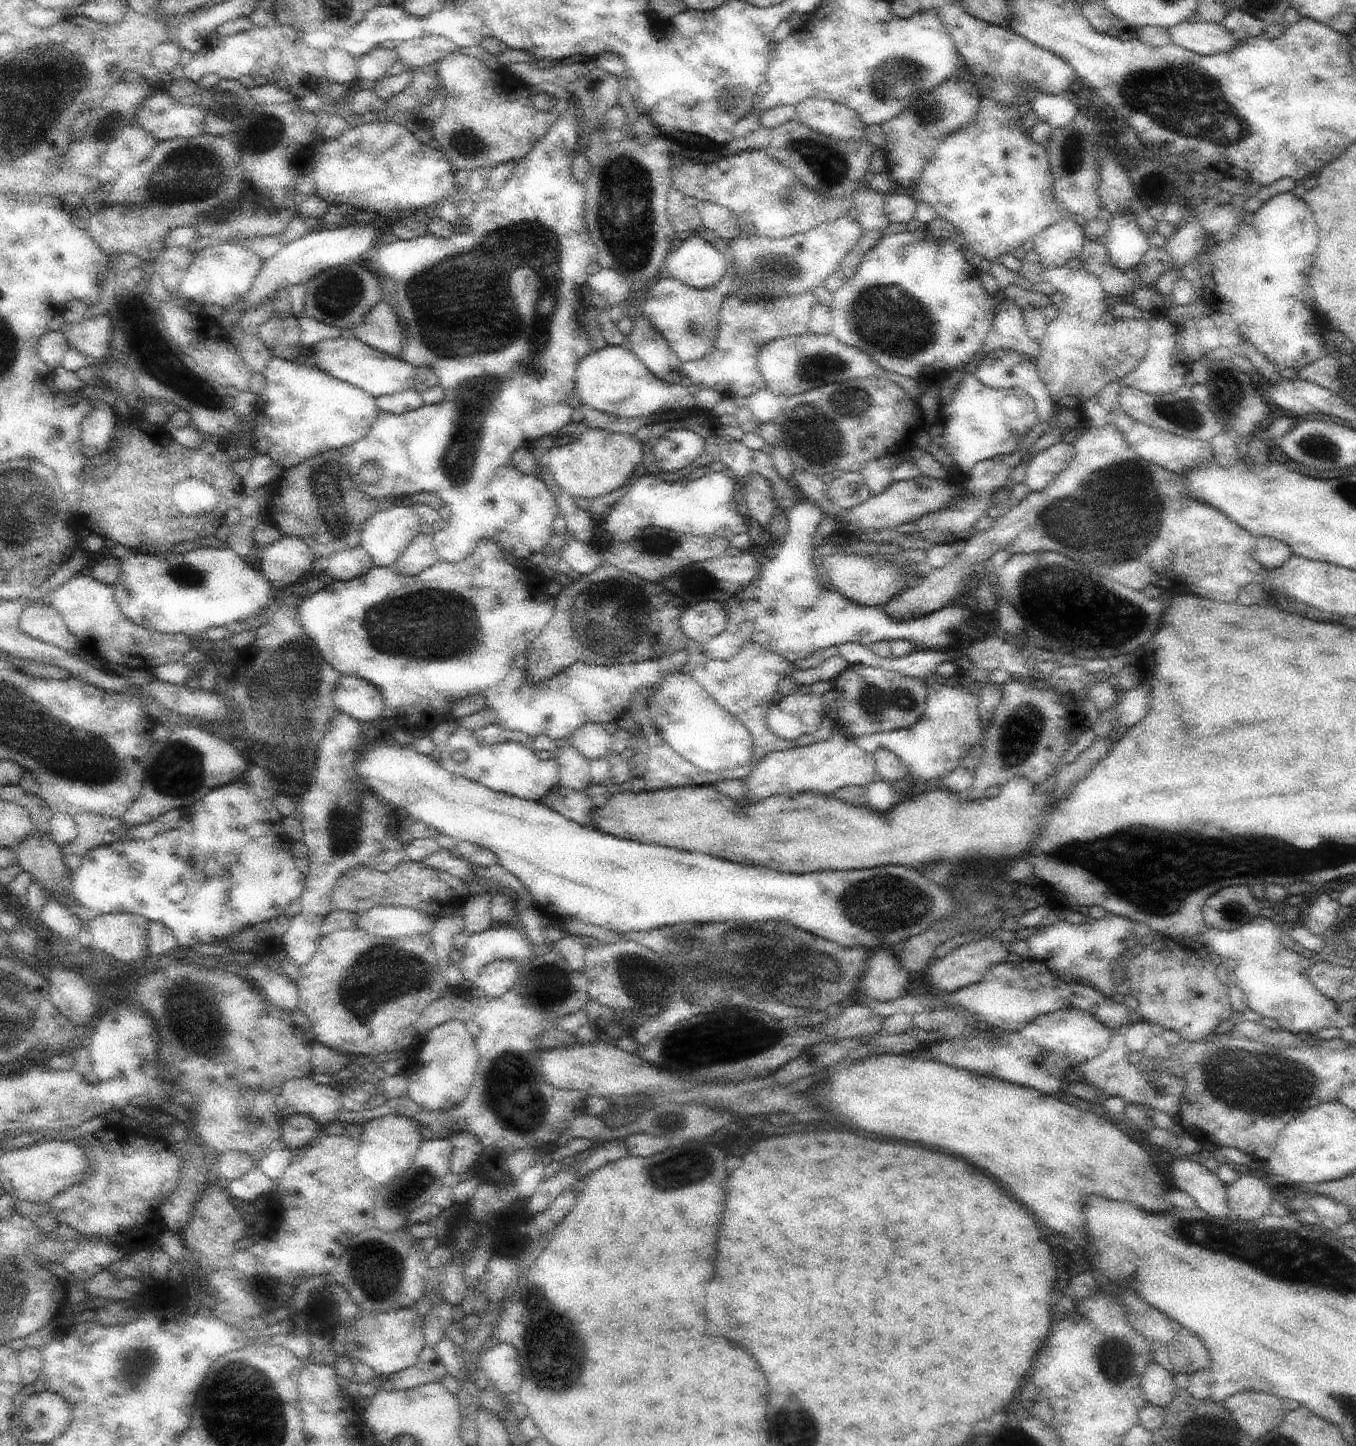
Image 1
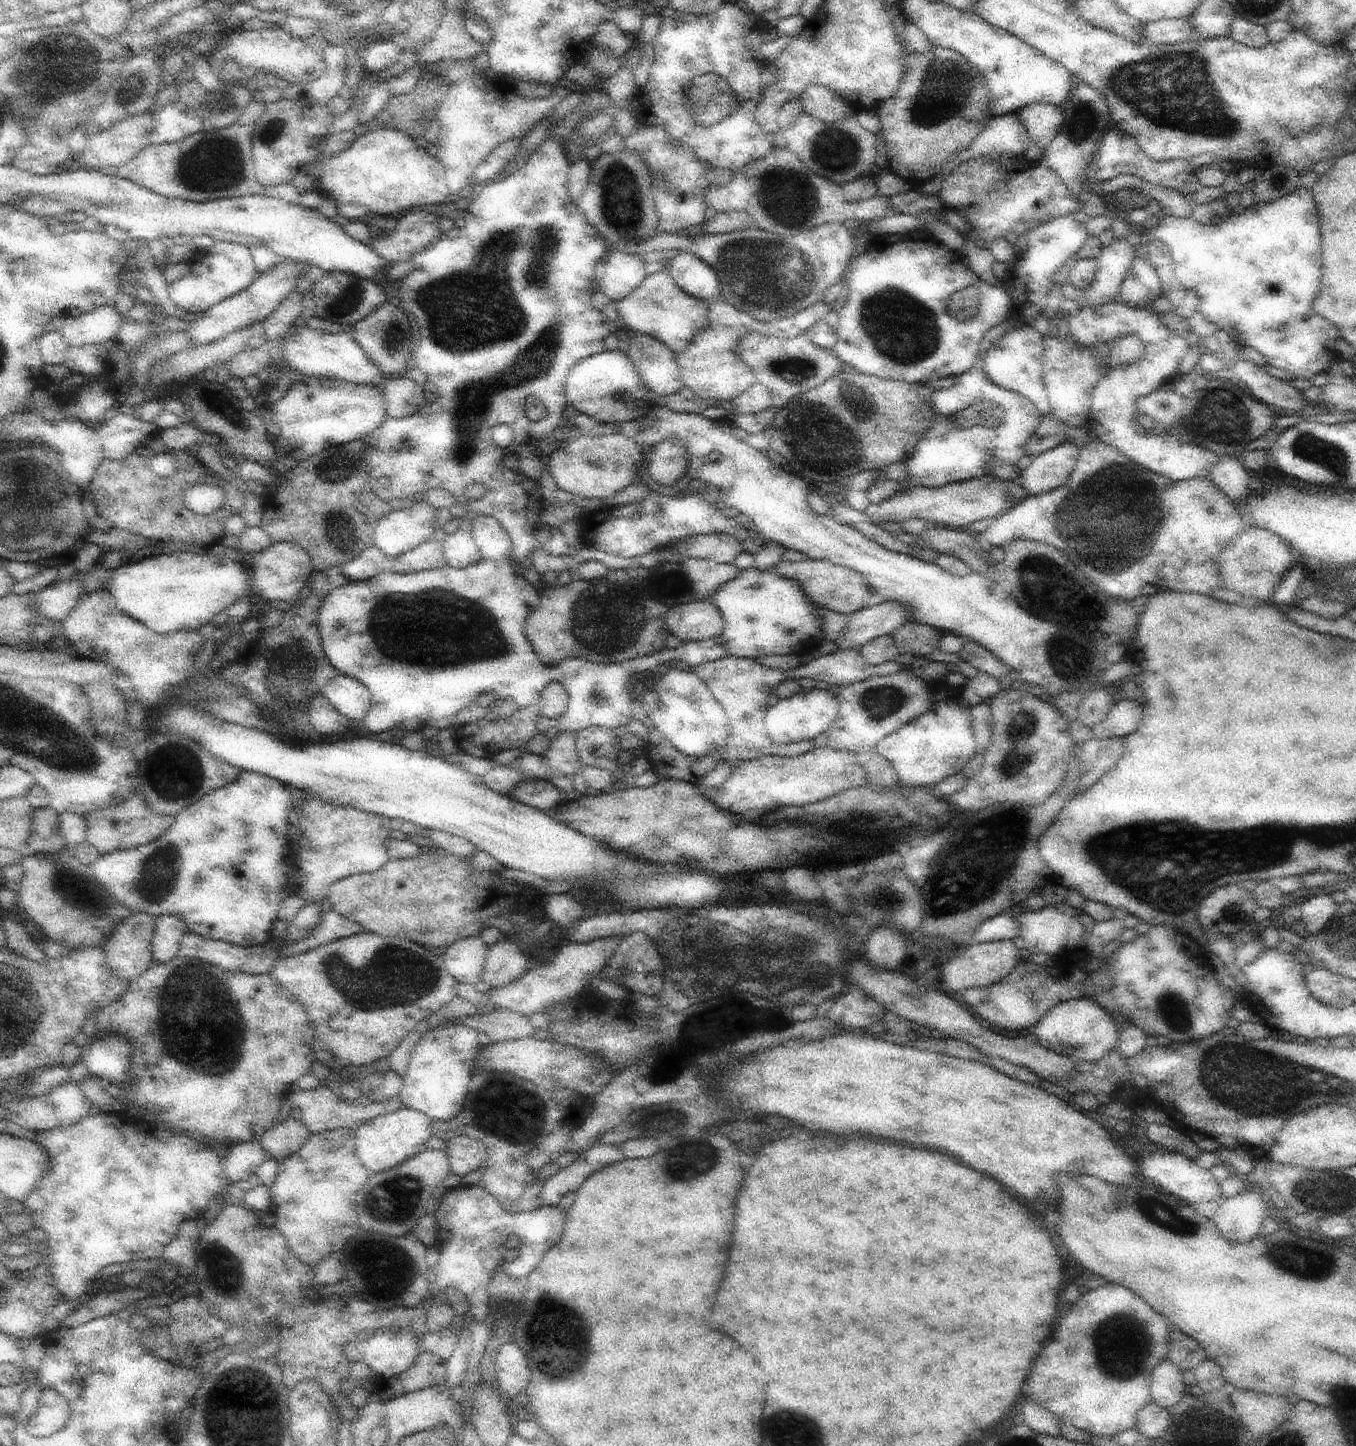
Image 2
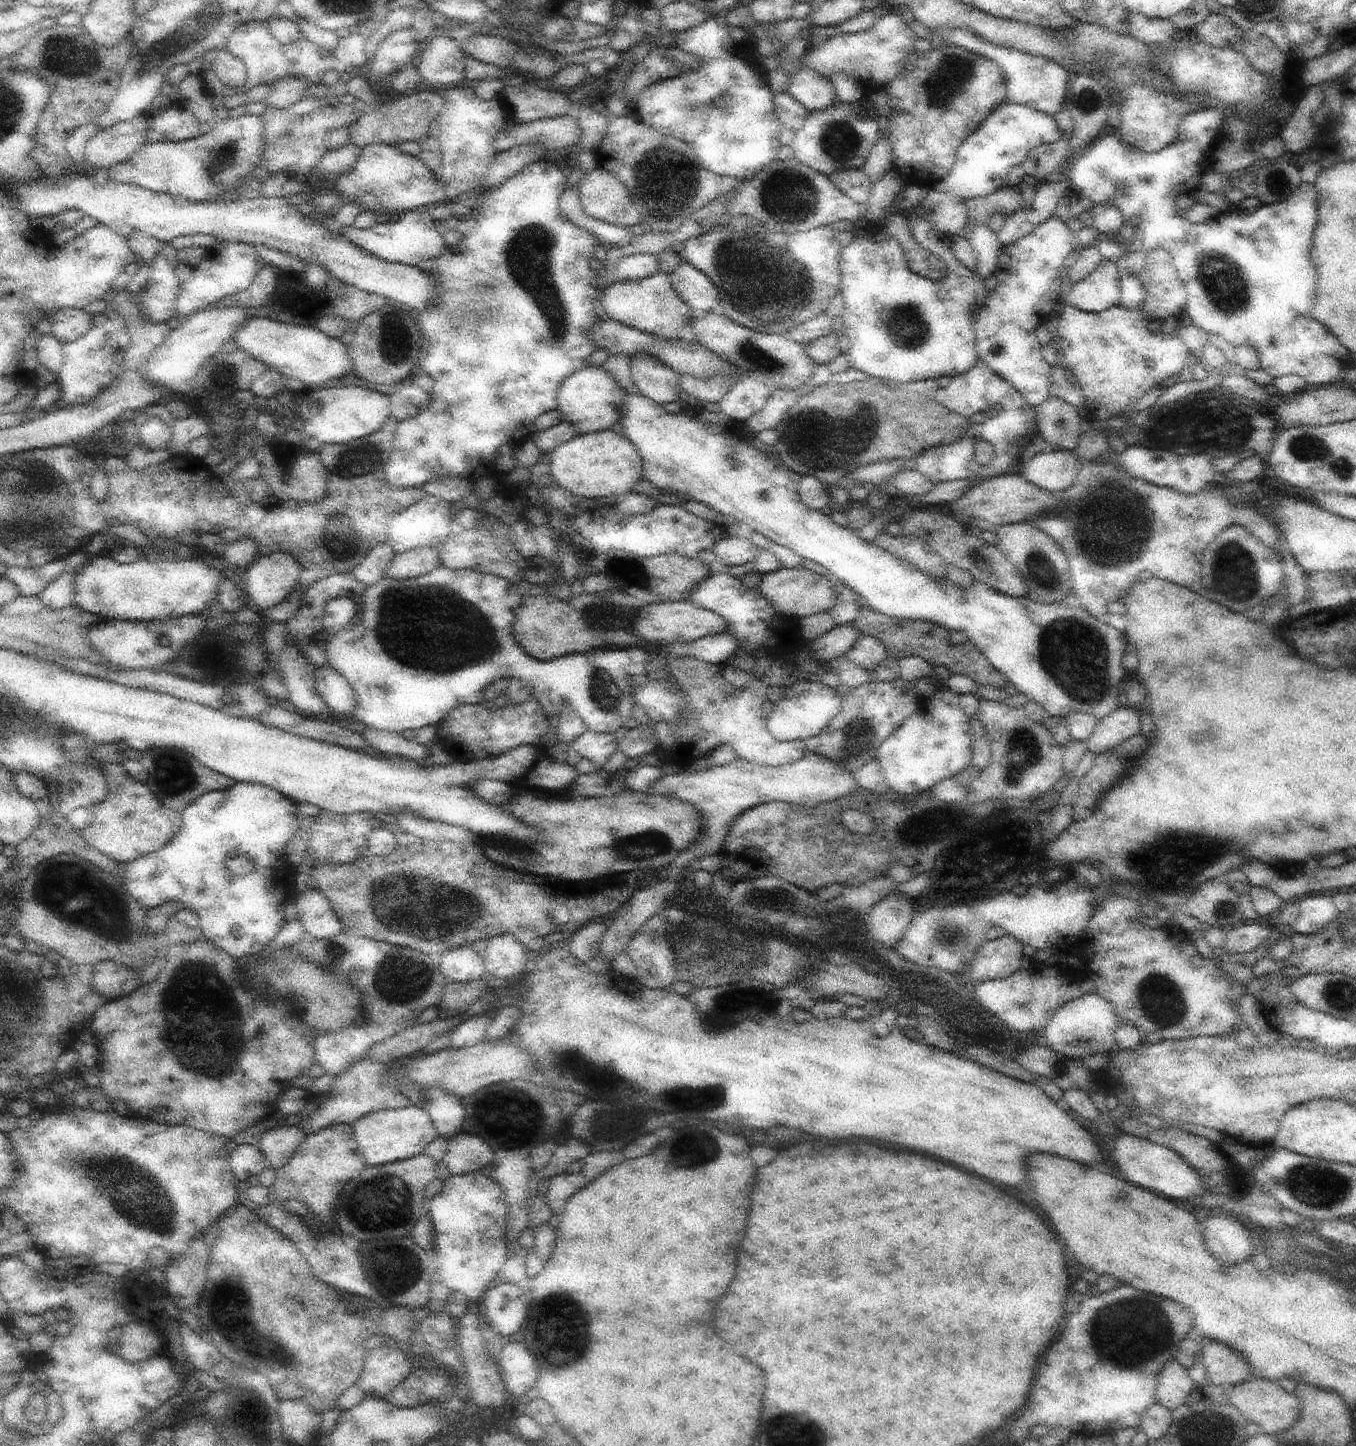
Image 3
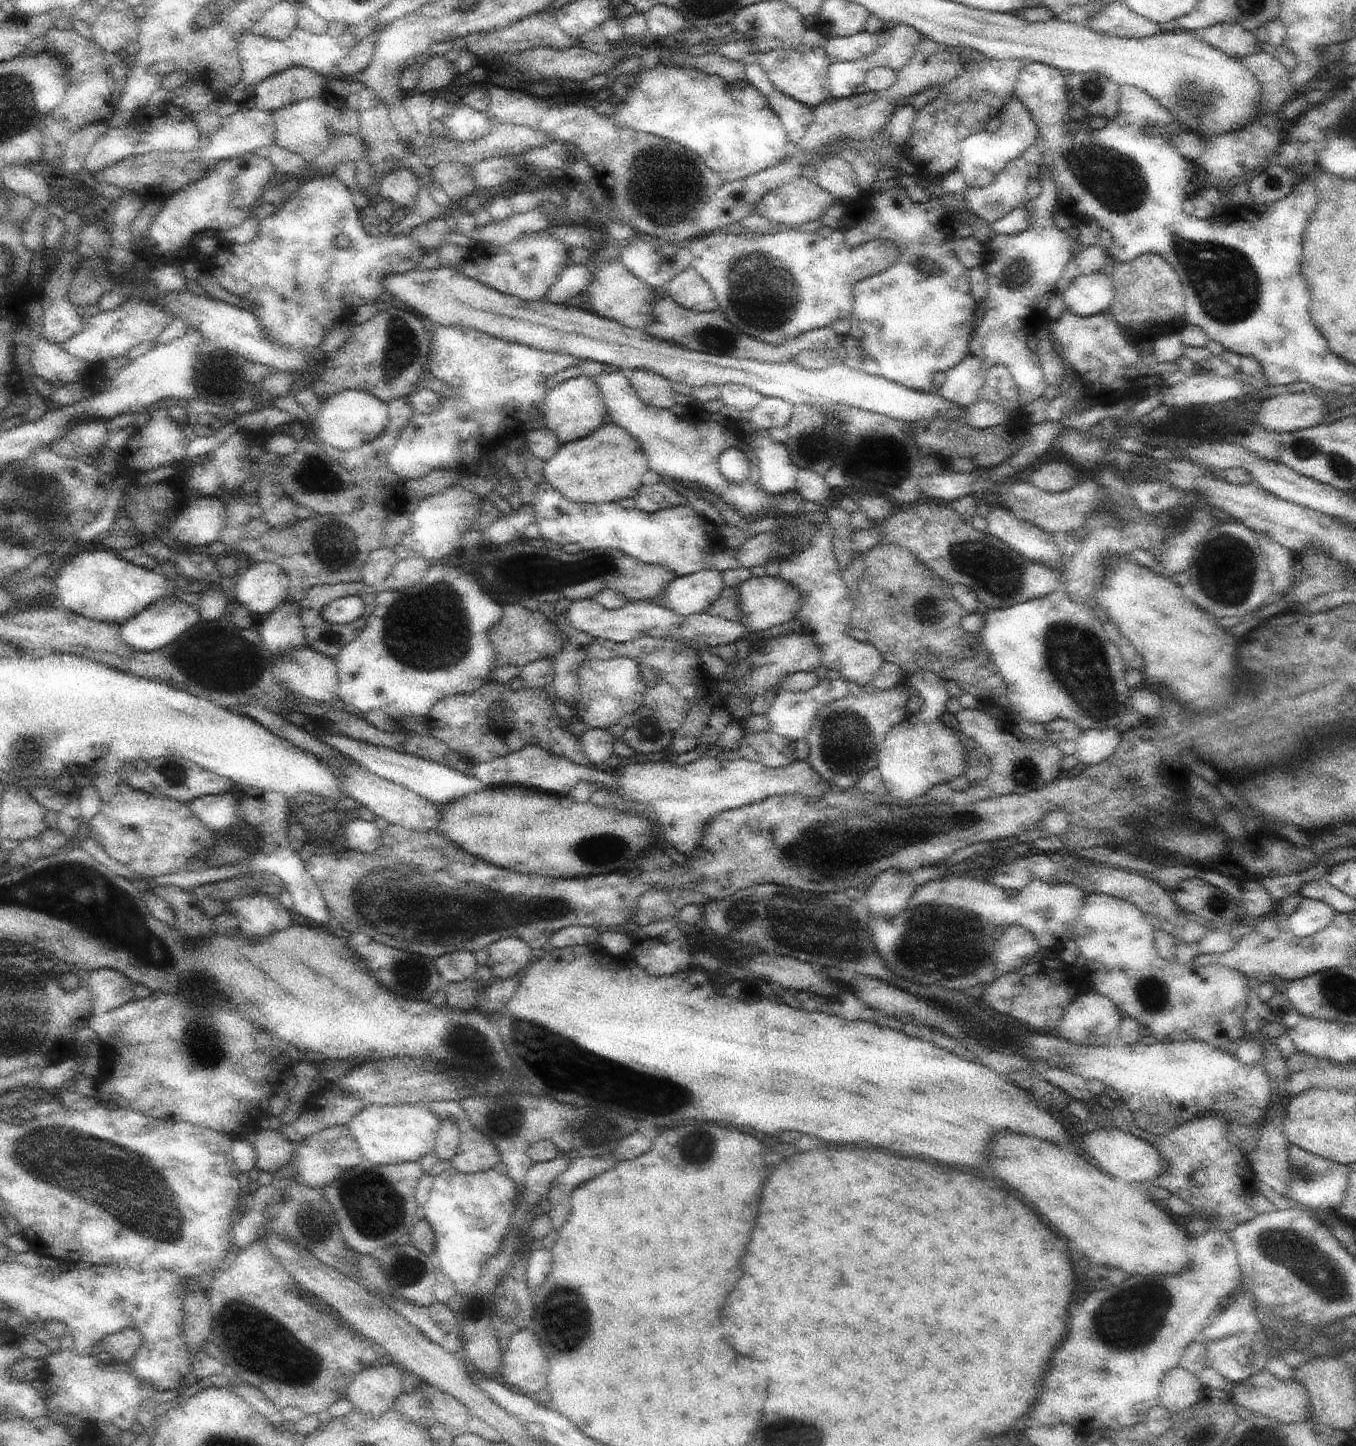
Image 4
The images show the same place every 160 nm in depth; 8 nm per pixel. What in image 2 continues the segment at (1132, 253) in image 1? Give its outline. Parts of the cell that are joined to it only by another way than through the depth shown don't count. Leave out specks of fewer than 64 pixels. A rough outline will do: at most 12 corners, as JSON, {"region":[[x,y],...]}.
{"region":[[1138,233],[1101,250],[1088,289],[1059,289],[1081,307],[1114,303],[1142,243]]}

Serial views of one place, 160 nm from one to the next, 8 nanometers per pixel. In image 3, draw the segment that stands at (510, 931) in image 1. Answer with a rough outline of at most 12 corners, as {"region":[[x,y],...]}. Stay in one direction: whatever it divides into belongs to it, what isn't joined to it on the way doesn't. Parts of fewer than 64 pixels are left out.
{"region":[[472,947],[441,956],[446,983],[470,982],[486,974],[484,958]]}

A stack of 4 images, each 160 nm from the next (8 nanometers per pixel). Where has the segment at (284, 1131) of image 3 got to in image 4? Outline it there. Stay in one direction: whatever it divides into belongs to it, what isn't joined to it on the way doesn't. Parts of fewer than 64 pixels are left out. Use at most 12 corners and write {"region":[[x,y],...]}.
{"region":[[275,1128],[256,1132],[253,1142],[260,1170],[287,1166],[294,1144]]}

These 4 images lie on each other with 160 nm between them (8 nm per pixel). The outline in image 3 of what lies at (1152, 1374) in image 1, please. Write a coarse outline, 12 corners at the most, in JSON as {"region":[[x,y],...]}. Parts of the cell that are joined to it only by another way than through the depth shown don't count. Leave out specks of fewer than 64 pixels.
{"region":[[1175,1358],[1157,1380],[1157,1402],[1173,1411],[1197,1385]]}

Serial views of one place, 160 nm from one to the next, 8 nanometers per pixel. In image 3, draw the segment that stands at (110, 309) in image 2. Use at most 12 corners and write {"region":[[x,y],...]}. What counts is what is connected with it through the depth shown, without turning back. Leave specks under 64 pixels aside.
{"region":[[64,307],[49,317],[51,332],[63,345],[82,338],[94,318]]}

